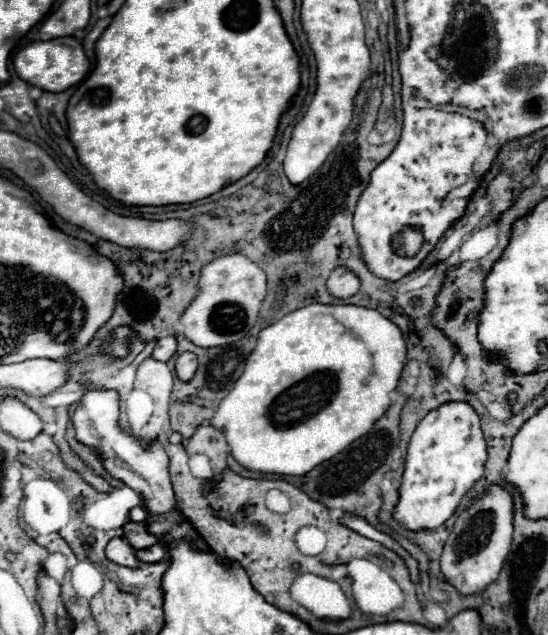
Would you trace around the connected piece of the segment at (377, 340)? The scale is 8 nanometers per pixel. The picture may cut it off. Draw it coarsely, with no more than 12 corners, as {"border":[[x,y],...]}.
{"border":[[378,310],[260,332],[212,426],[302,476],[364,436],[404,370]]}

